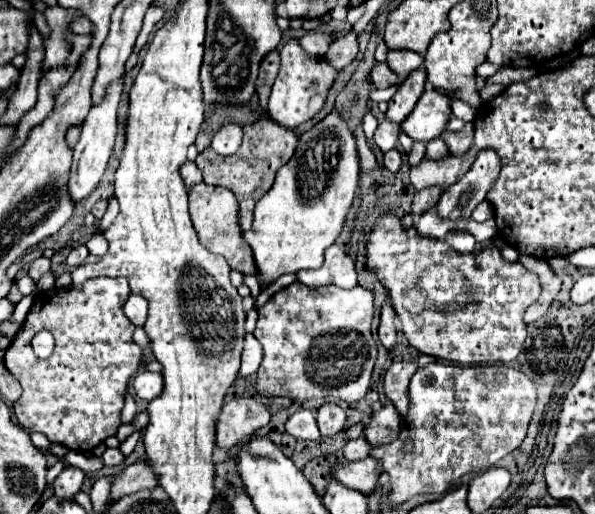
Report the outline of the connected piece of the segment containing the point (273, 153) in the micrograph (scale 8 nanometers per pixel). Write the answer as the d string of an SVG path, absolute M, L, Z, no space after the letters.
M261 117L255 123L243 127L243 143L235 155L223 157L213 149L205 149L197 155L195 163L203 171L203 181L207 185L227 187L235 193L239 201L239 225L243 231L247 231L251 229L253 223L255 203L269 191L277 169L291 159L295 147L297 147L297 135L293 131L277 125L275 121L269 121L267 117Z

